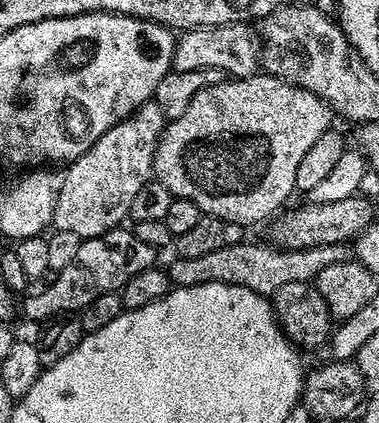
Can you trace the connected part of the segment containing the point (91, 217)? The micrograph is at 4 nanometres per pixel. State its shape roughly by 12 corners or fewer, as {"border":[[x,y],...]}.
{"border":[[155,101],[108,127],[59,179],[52,226],[126,222],[153,175]]}

